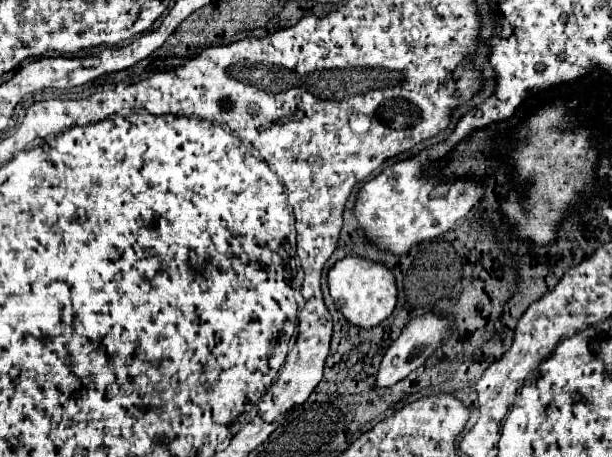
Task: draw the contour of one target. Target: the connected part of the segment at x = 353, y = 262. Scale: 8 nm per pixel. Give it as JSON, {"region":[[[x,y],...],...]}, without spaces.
{"region":[[[345,256],[333,264],[333,268],[329,270],[327,282],[337,308],[355,326],[373,328],[383,320],[387,320],[395,310],[395,304],[397,304],[395,276],[385,264],[379,264],[361,256]]]}

